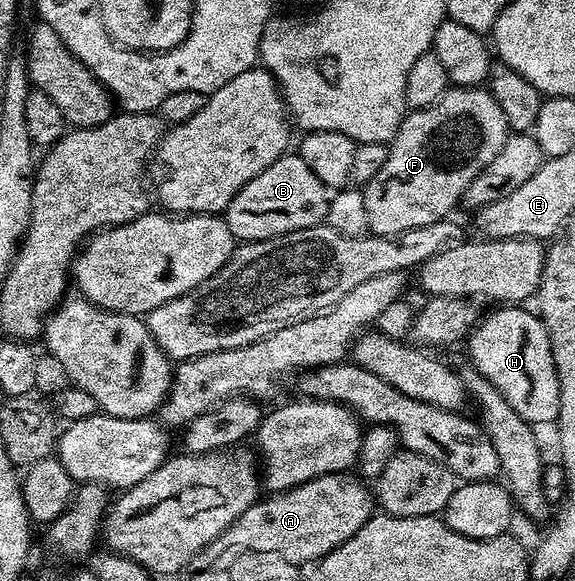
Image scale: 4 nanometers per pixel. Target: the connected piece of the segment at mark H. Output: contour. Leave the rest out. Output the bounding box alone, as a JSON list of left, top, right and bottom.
[467,305,559,425]

